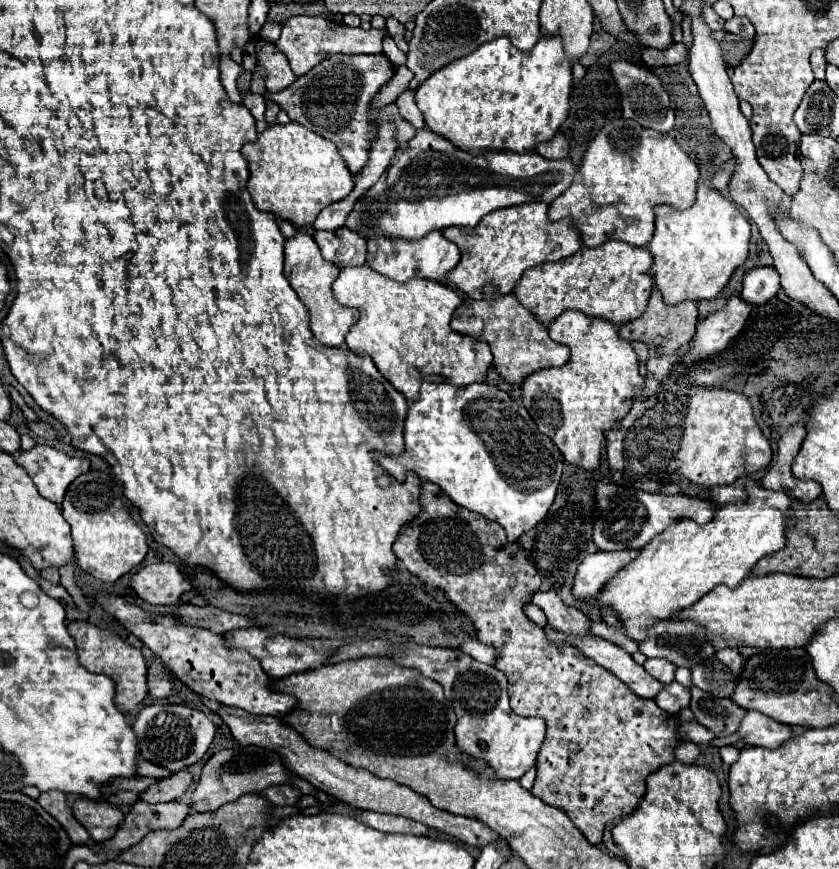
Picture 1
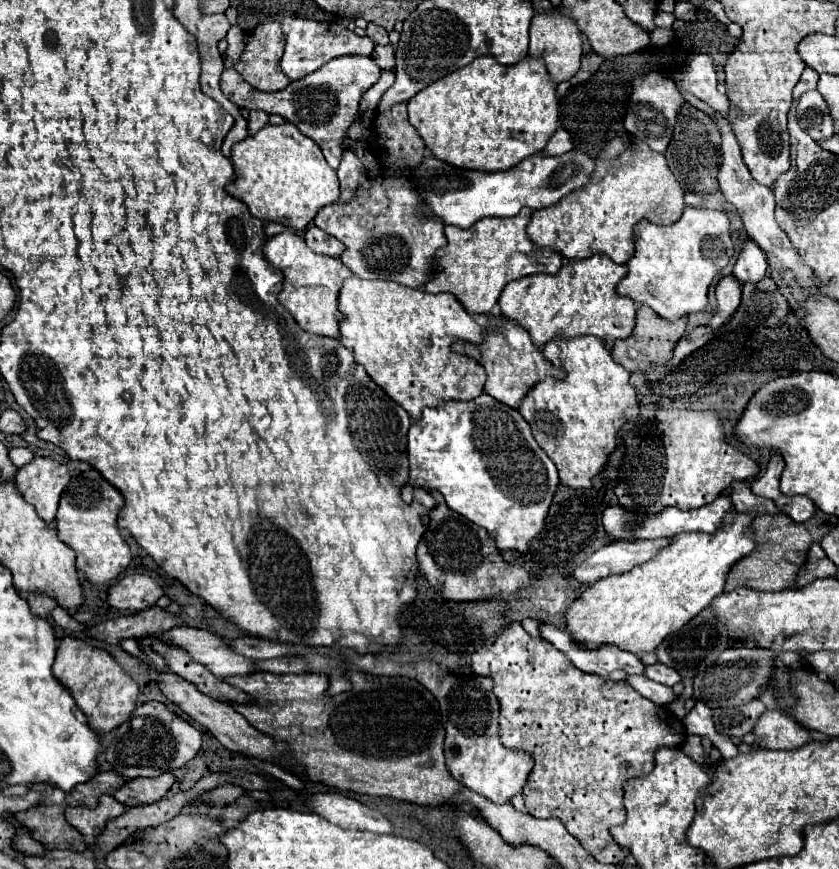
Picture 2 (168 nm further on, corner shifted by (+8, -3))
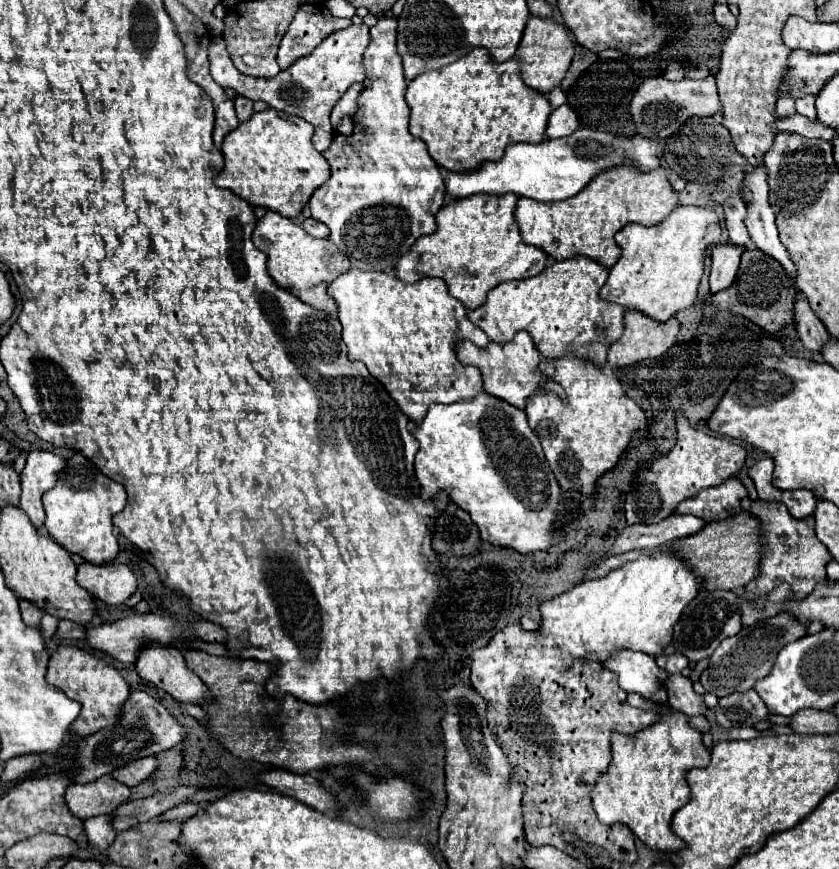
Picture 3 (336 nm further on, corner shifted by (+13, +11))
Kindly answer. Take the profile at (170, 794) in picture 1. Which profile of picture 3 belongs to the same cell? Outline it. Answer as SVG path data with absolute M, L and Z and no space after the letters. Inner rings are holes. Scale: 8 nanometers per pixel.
M148 756L148 758L136 760L136 762L128 764L128 766L122 766L122 768L118 768L118 770L114 770L112 776L114 776L118 782L126 784L128 788L134 788L134 786L146 782L146 780L154 774L156 766L158 766L156 756Z

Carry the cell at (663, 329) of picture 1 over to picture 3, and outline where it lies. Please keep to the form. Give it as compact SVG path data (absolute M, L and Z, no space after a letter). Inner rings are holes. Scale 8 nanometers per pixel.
M626 310L624 316L624 334L610 346L608 350L608 364L614 368L632 366L642 360L656 360L662 358L668 348L676 342L680 322L676 318L670 318L668 322L656 322L654 318L648 318L646 314L640 314L640 310Z

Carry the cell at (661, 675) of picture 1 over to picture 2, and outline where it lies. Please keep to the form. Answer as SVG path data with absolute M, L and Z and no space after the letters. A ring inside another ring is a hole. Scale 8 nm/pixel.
M655 664L655 666L647 666L645 670L645 676L659 682L659 684L665 684L665 686L675 686L677 682L681 682L681 676L677 670L665 666L665 664Z

